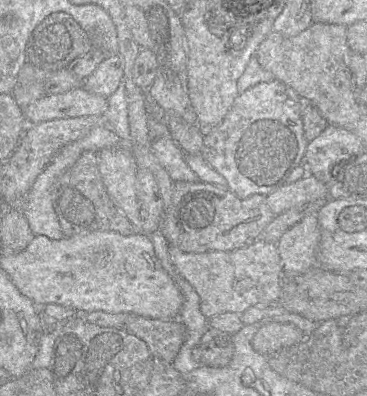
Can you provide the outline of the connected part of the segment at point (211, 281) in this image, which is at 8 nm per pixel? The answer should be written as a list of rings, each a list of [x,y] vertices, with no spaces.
[[[261,238],[232,251],[185,253],[170,246],[169,256],[198,293],[201,312],[208,320],[226,312],[242,314],[253,306],[275,304],[281,296],[285,276],[277,245]]]

